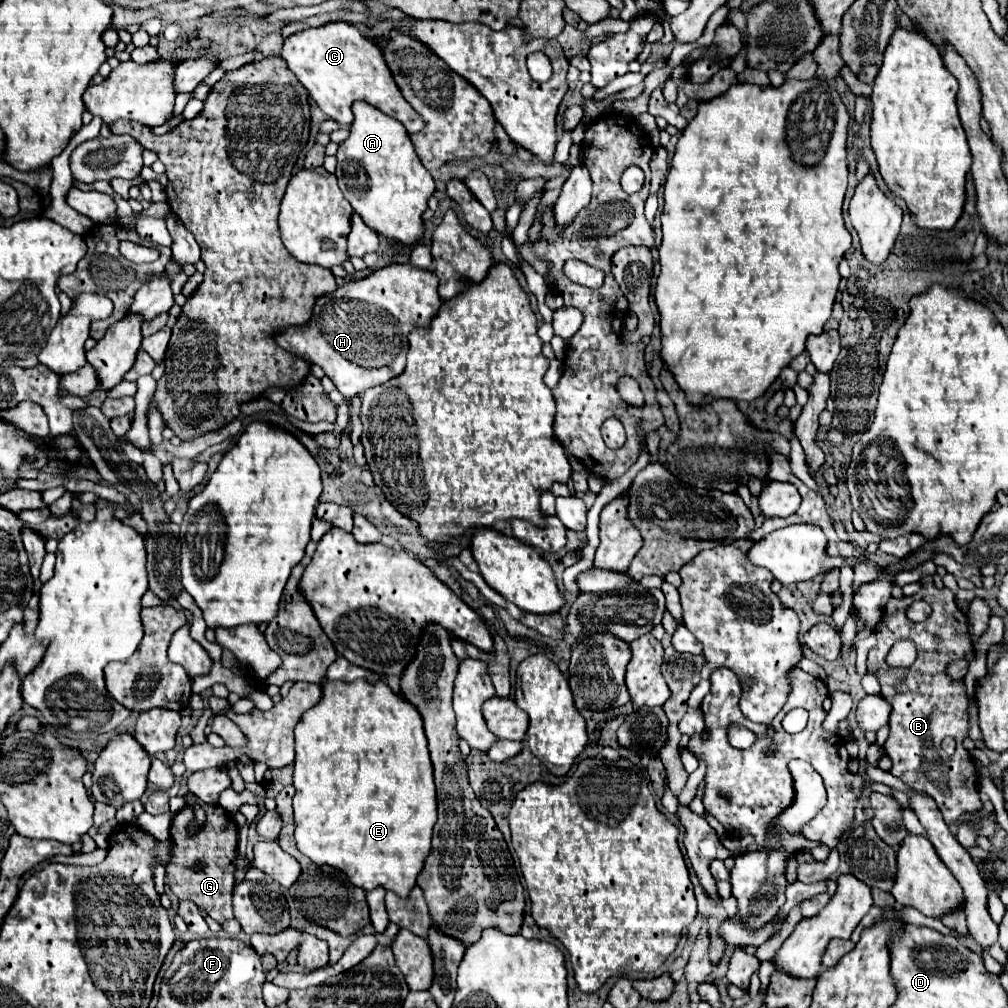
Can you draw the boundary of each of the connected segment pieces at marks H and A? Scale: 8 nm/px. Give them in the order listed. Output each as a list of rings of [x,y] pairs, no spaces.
[[[396,263],[374,271],[366,279],[346,283],[344,287],[338,287],[332,295],[320,297],[314,305],[312,321],[304,327],[290,327],[278,333],[276,341],[288,353],[308,361],[310,365],[320,365],[342,395],[354,397],[370,387],[382,385],[404,373],[408,333],[414,327],[428,327],[432,317],[438,313],[440,305],[442,299],[438,295],[438,277],[432,271],[418,269],[410,263]]]
[[[356,101],[352,111],[354,123],[350,137],[340,143],[336,155],[338,185],[354,213],[358,213],[370,229],[394,243],[414,245],[424,235],[422,215],[434,193],[434,179],[414,153],[412,141],[400,121],[376,111],[376,107],[364,101]]]

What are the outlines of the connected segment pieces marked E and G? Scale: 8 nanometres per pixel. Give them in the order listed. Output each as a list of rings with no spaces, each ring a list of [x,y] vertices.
[[[364,679],[354,683],[328,683],[322,687],[322,701],[304,713],[302,721],[296,727],[296,761],[294,761],[294,823],[296,823],[296,841],[298,849],[312,859],[316,865],[330,865],[344,873],[352,885],[372,891],[376,887],[384,887],[386,891],[394,891],[398,897],[408,897],[416,879],[424,867],[424,859],[428,857],[432,829],[436,825],[436,787],[432,777],[430,755],[424,739],[424,729],[420,721],[420,713],[402,697],[394,695],[384,681],[374,685]]]
[[[196,799],[200,807],[206,809],[206,825],[204,829],[190,839],[186,835],[186,825],[194,817],[194,809],[186,805],[170,825],[172,839],[172,859],[166,865],[166,875],[172,893],[178,899],[188,899],[196,903],[202,911],[206,911],[218,923],[232,919],[232,889],[234,889],[234,871],[236,871],[236,849],[238,849],[238,827],[230,819],[230,815],[220,805],[204,805],[204,801]]]

